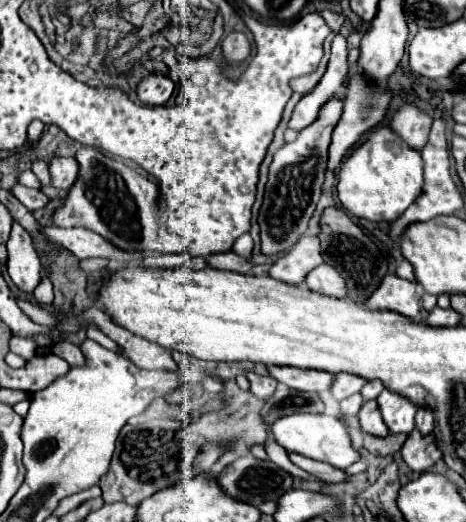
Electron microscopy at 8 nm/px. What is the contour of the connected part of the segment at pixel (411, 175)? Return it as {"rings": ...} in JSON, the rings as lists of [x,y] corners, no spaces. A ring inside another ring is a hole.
{"rings":[[[380,125],[370,131],[368,139],[352,151],[338,171],[338,199],[342,207],[368,221],[396,221],[420,195],[424,161],[418,151],[412,151],[400,137],[392,135],[388,125]]]}

